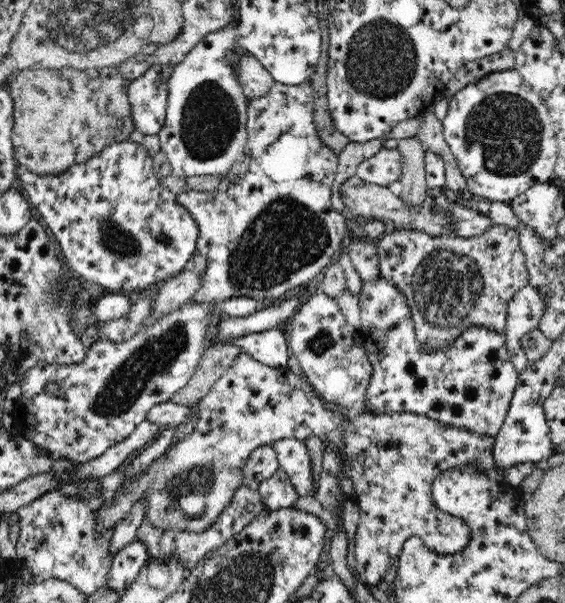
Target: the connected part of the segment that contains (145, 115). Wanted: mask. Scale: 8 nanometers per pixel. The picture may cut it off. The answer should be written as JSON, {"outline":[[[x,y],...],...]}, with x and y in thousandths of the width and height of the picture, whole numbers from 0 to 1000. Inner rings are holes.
{"outline":[[[274,106],[227,146],[239,212],[260,224],[278,224],[288,212],[297,177],[297,139],[306,106]]]}

